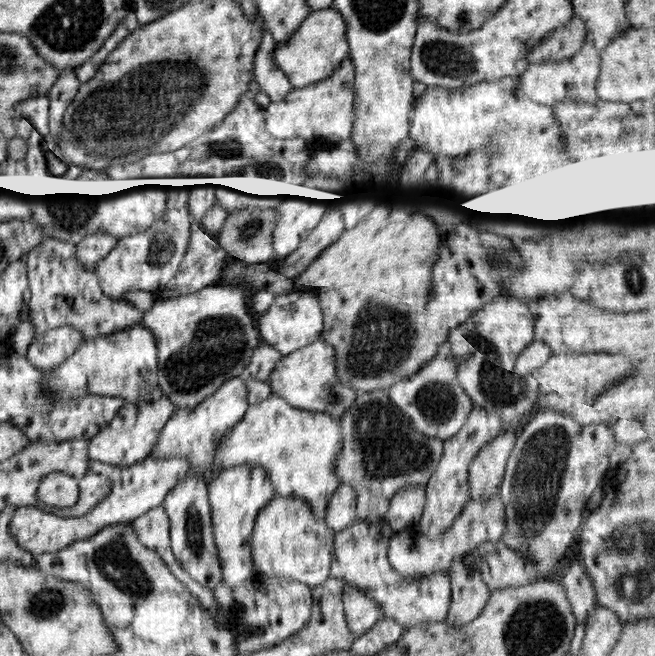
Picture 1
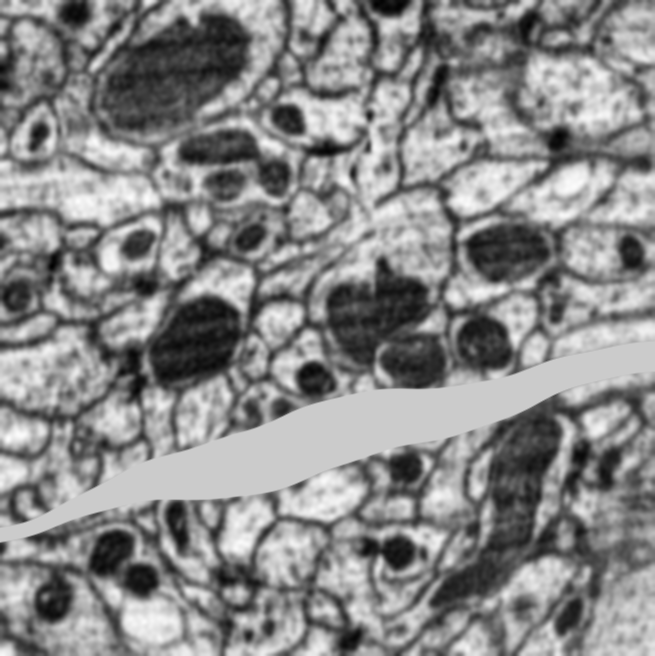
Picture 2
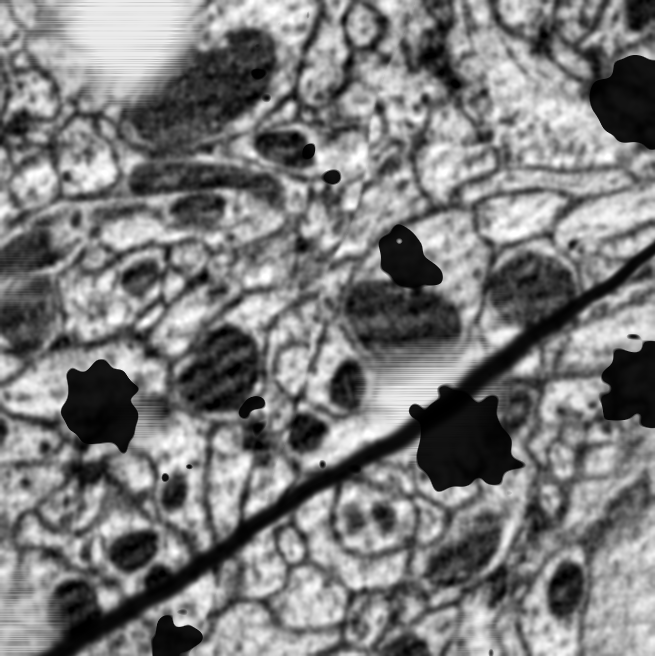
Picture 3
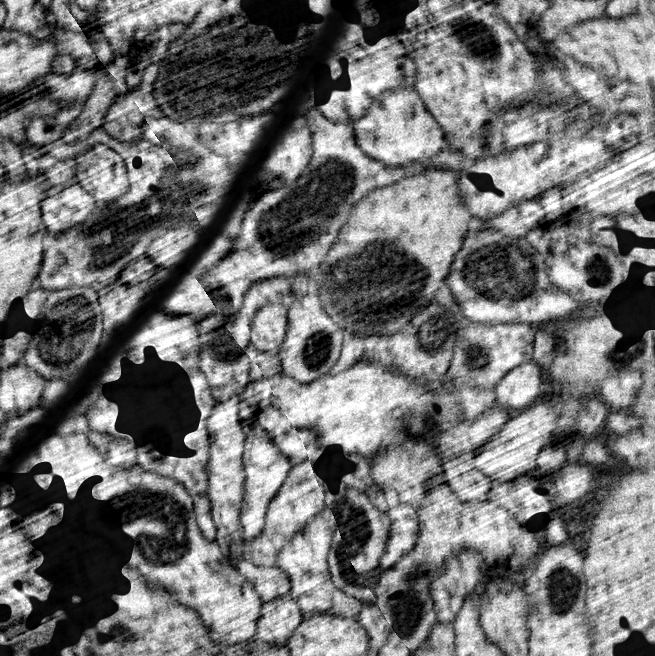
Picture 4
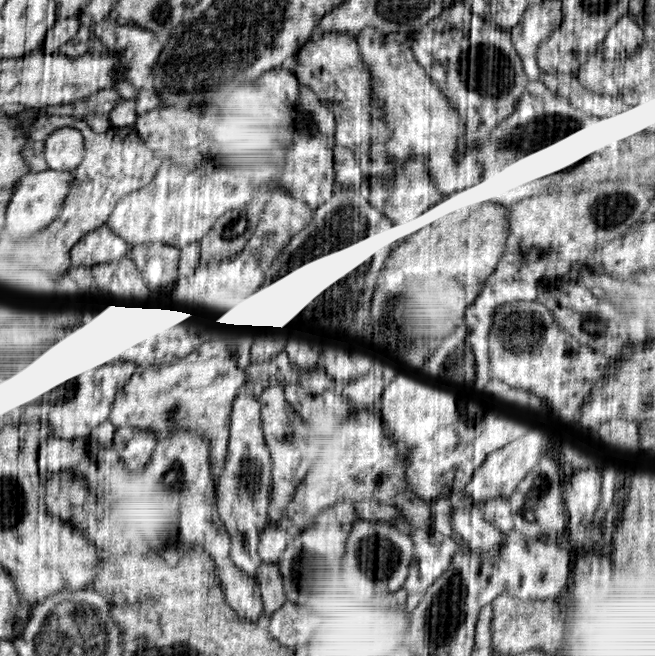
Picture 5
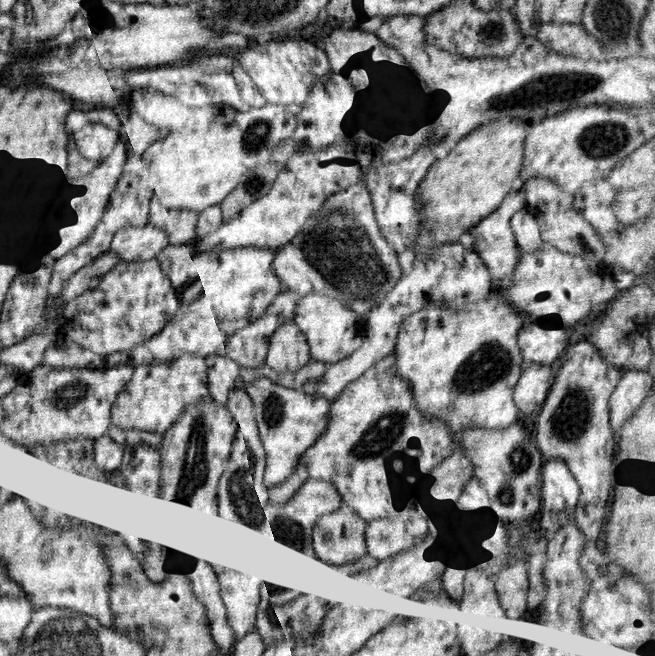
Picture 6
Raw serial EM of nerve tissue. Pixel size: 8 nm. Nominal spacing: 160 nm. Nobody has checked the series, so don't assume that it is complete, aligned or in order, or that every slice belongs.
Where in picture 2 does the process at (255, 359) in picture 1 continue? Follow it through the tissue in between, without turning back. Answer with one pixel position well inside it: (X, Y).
(256, 356)

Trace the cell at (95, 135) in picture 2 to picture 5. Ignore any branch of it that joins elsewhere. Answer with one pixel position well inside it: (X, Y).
(64, 149)

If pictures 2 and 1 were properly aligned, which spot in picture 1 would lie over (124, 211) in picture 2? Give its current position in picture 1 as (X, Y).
(142, 223)

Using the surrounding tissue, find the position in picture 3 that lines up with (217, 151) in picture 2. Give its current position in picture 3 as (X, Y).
(223, 177)

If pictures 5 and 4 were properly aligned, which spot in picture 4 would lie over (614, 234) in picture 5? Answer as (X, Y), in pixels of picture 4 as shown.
(596, 182)

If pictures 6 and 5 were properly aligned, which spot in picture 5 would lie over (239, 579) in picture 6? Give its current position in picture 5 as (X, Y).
(251, 542)

